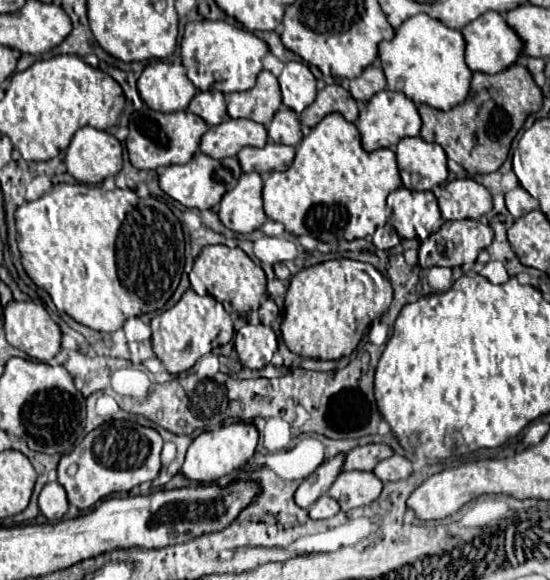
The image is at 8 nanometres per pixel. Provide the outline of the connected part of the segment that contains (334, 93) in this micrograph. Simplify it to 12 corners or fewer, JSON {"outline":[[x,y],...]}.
{"outline":[[327,85],[299,115],[315,127],[339,111],[347,121],[359,115],[357,103],[341,85]]}

